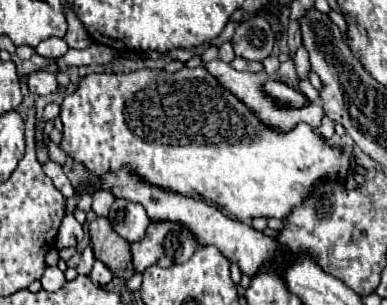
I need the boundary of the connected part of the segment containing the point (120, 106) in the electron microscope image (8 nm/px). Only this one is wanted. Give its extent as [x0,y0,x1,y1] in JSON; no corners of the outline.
[60,66,362,222]

